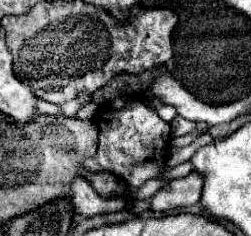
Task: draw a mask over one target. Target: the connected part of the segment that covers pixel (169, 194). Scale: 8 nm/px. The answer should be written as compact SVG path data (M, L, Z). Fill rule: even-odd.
M189 175L183 179L173 179L165 187L161 187L151 197L151 209L157 213L165 213L179 207L191 207L201 197L201 177Z

